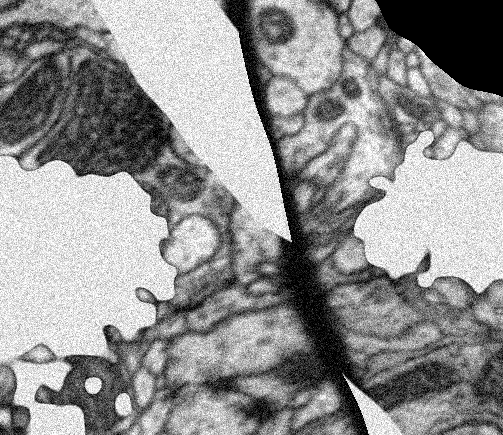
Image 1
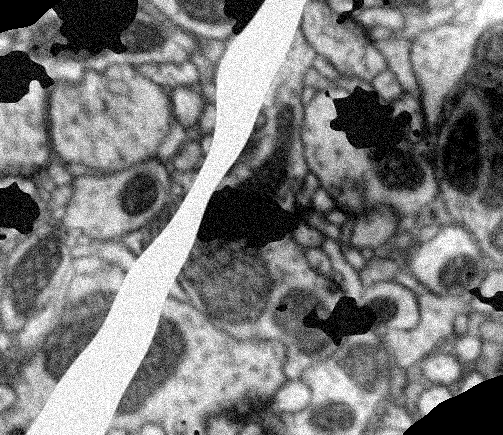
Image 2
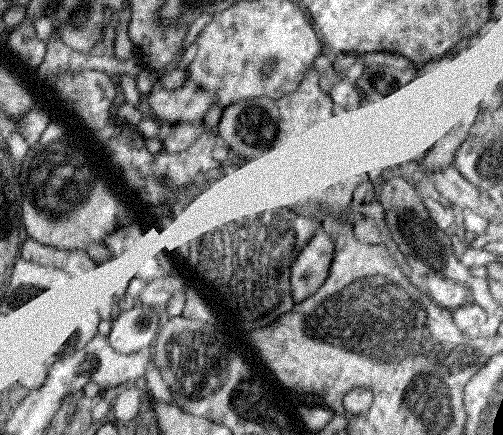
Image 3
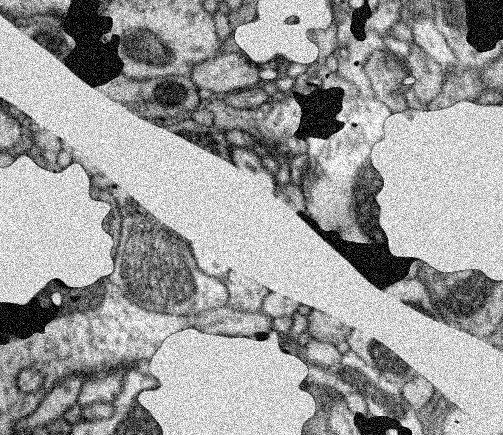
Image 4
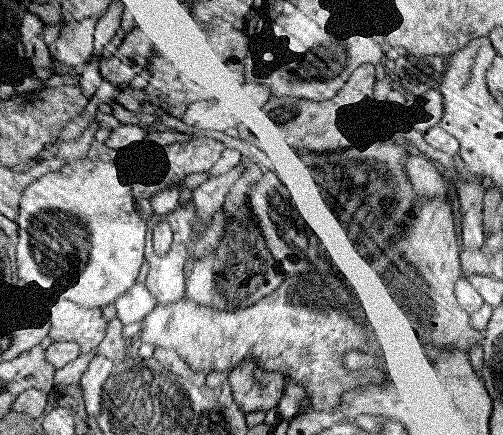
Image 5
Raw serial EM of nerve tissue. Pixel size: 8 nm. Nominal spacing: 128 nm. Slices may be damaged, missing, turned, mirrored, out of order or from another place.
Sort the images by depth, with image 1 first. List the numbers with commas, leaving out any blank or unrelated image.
1, 5, 4, 3, 2

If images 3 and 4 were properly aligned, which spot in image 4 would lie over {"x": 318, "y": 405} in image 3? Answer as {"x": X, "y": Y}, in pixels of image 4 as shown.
{"x": 71, "y": 381}

